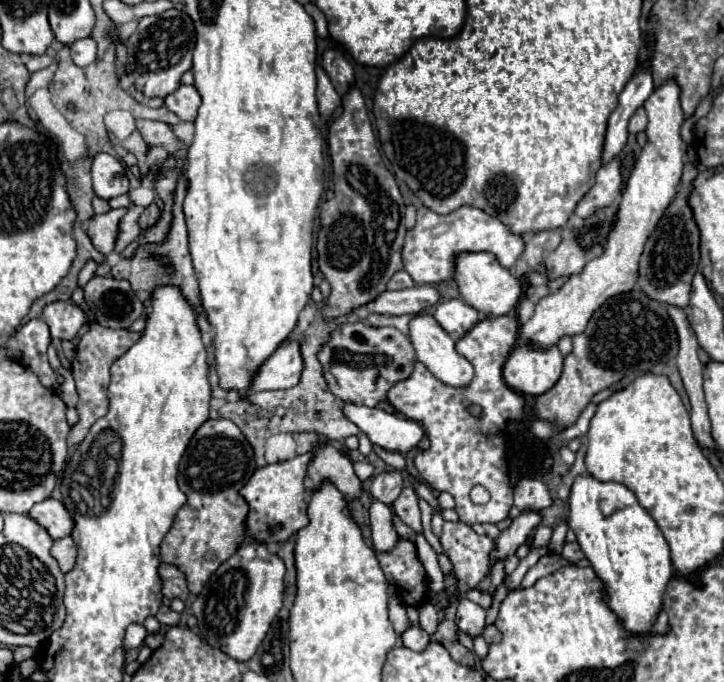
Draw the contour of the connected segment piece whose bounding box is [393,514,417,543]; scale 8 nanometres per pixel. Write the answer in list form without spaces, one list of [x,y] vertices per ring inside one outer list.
[[[393,514],[393,525],[395,529],[397,529],[397,533],[399,533],[399,537],[403,537],[403,539],[407,539],[407,541],[411,541],[411,543],[415,543],[415,539],[417,539],[417,531],[413,531],[409,525],[405,525],[399,519],[398,516]]]

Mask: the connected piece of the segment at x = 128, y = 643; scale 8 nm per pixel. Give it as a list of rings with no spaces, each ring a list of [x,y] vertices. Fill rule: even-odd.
[[[129,625],[127,627],[127,635],[125,635],[125,649],[141,647],[145,635],[147,635],[147,631],[141,625]]]

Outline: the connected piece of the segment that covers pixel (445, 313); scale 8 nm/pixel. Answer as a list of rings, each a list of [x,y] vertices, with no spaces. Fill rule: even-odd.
[[[445,299],[439,303],[433,317],[451,337],[459,339],[477,323],[479,313],[463,299]]]

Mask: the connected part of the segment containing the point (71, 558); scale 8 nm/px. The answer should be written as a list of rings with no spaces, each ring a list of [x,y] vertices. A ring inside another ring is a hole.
[[[69,535],[67,537],[61,537],[61,539],[55,539],[53,541],[53,547],[51,547],[51,555],[57,559],[61,571],[67,573],[75,565],[77,545],[75,545],[75,541]]]

